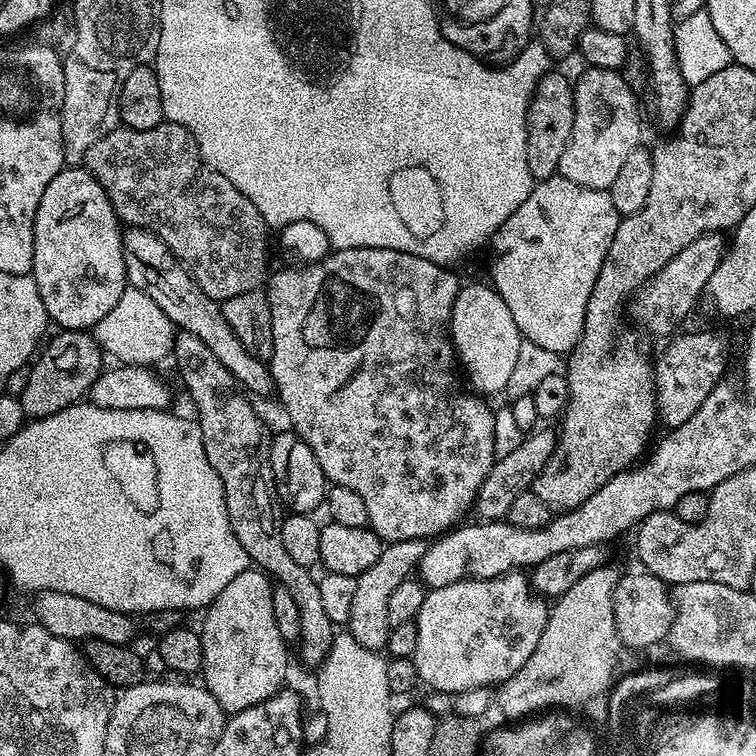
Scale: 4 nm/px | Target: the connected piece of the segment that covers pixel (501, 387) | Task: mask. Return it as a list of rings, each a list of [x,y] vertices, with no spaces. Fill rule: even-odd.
[[[472,284],[461,287],[452,307],[452,347],[456,349],[459,363],[468,371],[472,379],[471,387],[477,393],[503,393],[513,373],[514,362],[518,357],[522,341],[518,326],[514,322],[514,314],[510,314],[510,306],[502,302],[495,287],[484,284]]]

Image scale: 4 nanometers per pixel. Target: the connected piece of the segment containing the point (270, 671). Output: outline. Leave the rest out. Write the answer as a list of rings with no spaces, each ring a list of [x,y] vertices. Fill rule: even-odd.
[[[249,566],[245,568],[214,602],[208,605],[204,616],[204,628],[199,629],[202,642],[202,669],[203,687],[218,701],[225,713],[235,714],[246,710],[250,706],[258,706],[258,702],[268,700],[285,687],[284,675],[288,672],[289,645],[284,642],[278,632],[274,618],[273,603],[271,601],[274,584],[267,572]]]

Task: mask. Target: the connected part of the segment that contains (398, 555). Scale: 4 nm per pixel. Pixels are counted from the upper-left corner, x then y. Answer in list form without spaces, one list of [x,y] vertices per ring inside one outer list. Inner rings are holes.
[[[407,540],[406,542],[394,542],[393,544],[385,543],[384,549],[380,552],[378,562],[374,562],[374,566],[370,566],[370,570],[366,570],[360,576],[356,577],[356,585],[354,586],[354,603],[350,606],[350,618],[346,625],[347,635],[353,636],[362,646],[366,646],[366,650],[371,652],[380,652],[388,647],[388,636],[393,630],[390,622],[390,594],[394,594],[394,589],[402,586],[404,580],[409,579],[419,569],[420,559],[426,547],[423,540]]]

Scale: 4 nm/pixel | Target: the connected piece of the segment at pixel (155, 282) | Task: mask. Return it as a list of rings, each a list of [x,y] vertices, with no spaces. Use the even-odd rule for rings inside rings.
[[[128,228],[123,233],[124,237],[124,261],[126,262],[126,274],[128,275],[128,284],[133,288],[142,290],[153,300],[166,314],[166,318],[180,332],[189,332],[194,334],[194,338],[202,338],[206,346],[230,370],[230,374],[235,378],[237,385],[242,386],[245,380],[248,382],[244,385],[249,393],[256,388],[267,388],[270,393],[273,391],[271,372],[264,376],[270,370],[265,361],[254,358],[238,342],[238,334],[230,330],[230,322],[222,314],[220,304],[210,299],[207,294],[194,282],[194,278],[183,264],[177,260],[176,255],[162,242],[154,233],[148,232],[144,228]]]

